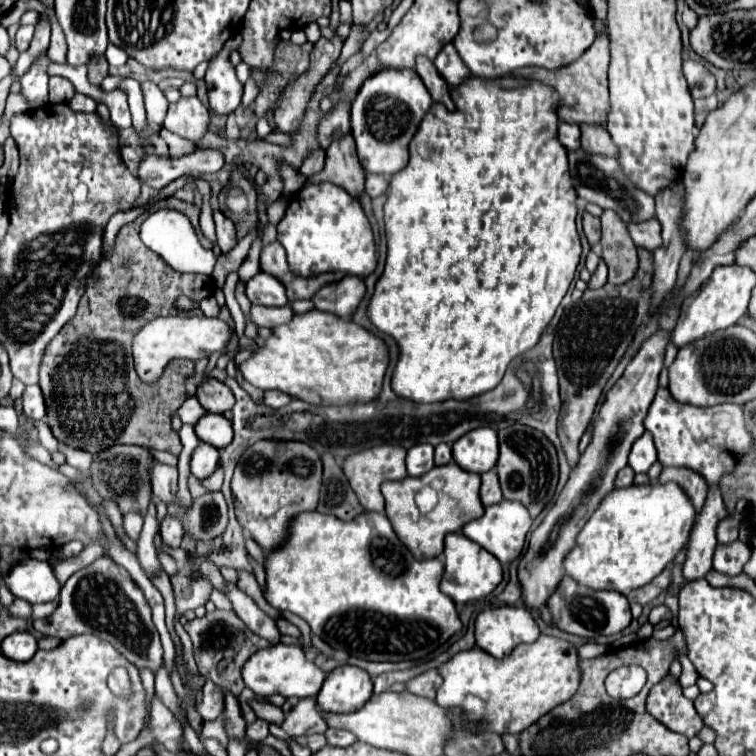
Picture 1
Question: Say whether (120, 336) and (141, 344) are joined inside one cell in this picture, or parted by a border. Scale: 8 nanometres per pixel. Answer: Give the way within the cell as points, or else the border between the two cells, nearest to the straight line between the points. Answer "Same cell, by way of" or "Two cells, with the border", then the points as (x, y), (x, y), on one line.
Two cells, with the border (152, 383), (142, 381), (134, 367), (131, 340), (134, 333), (140, 327), (143, 327), (143, 324), (156, 317), (168, 315)

